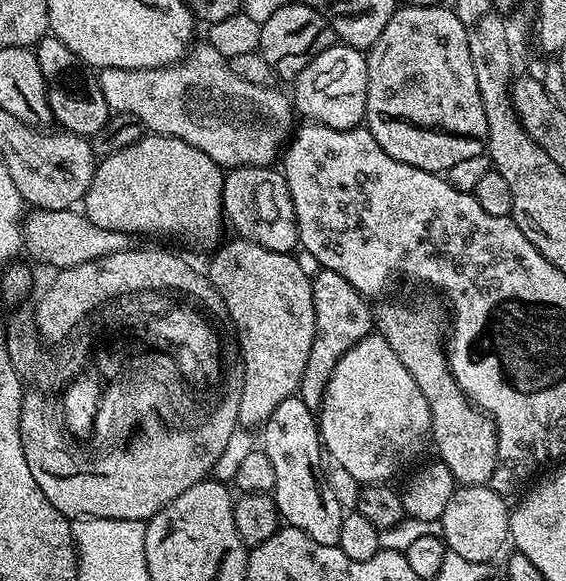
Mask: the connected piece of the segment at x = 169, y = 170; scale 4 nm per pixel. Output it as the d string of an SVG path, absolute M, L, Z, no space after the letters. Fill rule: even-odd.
M146 133L140 141L136 141L136 145L128 145L128 149L120 149L120 153L112 153L97 160L94 176L86 190L84 214L88 221L92 221L92 225L100 225L100 229L116 229L116 233L131 237L179 235L182 239L191 239L194 243L213 248L219 242L218 234L224 228L223 178L223 168L212 161L208 153L200 153L200 149L176 137Z

